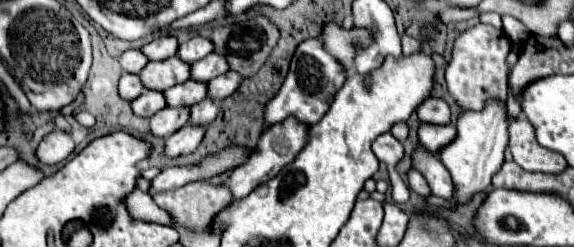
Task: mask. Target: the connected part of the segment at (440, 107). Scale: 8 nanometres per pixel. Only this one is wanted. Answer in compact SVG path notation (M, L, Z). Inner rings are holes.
M429 97L419 109L417 117L421 123L433 123L433 125L449 125L451 115L449 115L449 105L443 99Z

